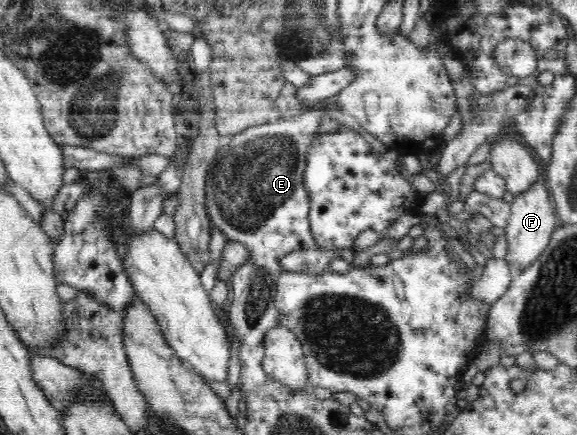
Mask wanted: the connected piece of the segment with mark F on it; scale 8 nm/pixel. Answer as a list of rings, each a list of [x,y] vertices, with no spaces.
[[[541,176],[536,182],[532,183],[530,190],[518,193],[512,200],[511,215],[505,227],[507,246],[505,261],[510,265],[513,275],[535,263],[545,248],[548,247],[555,229],[555,208],[551,205],[551,197],[546,188],[545,178]]]

